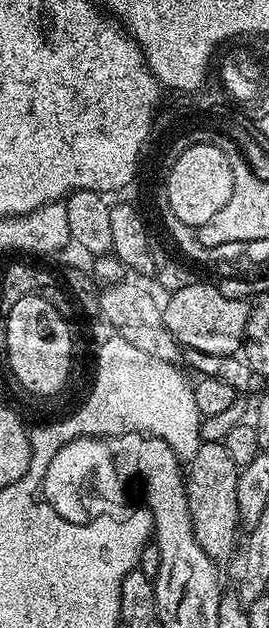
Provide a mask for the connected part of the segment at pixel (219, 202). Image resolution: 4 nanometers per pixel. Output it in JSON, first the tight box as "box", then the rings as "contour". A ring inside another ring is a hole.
{"box":[166,141,232,228],"contour":[[[209,141],[184,149],[167,173],[166,193],[168,205],[180,221],[195,228],[204,225],[204,221],[220,213],[220,209],[228,205],[228,197],[232,197],[232,169],[228,157]]]}

